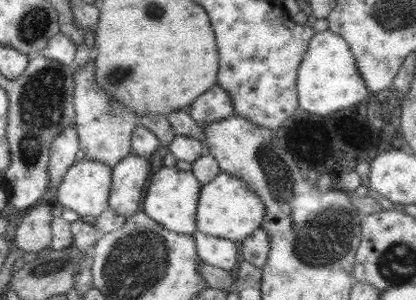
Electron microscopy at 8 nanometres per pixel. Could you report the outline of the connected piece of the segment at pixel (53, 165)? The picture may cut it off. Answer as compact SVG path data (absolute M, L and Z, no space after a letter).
M75 122L58 134L55 142L50 146L49 176L50 188L56 190L62 183L65 173L75 164L79 151L79 137L75 128Z

